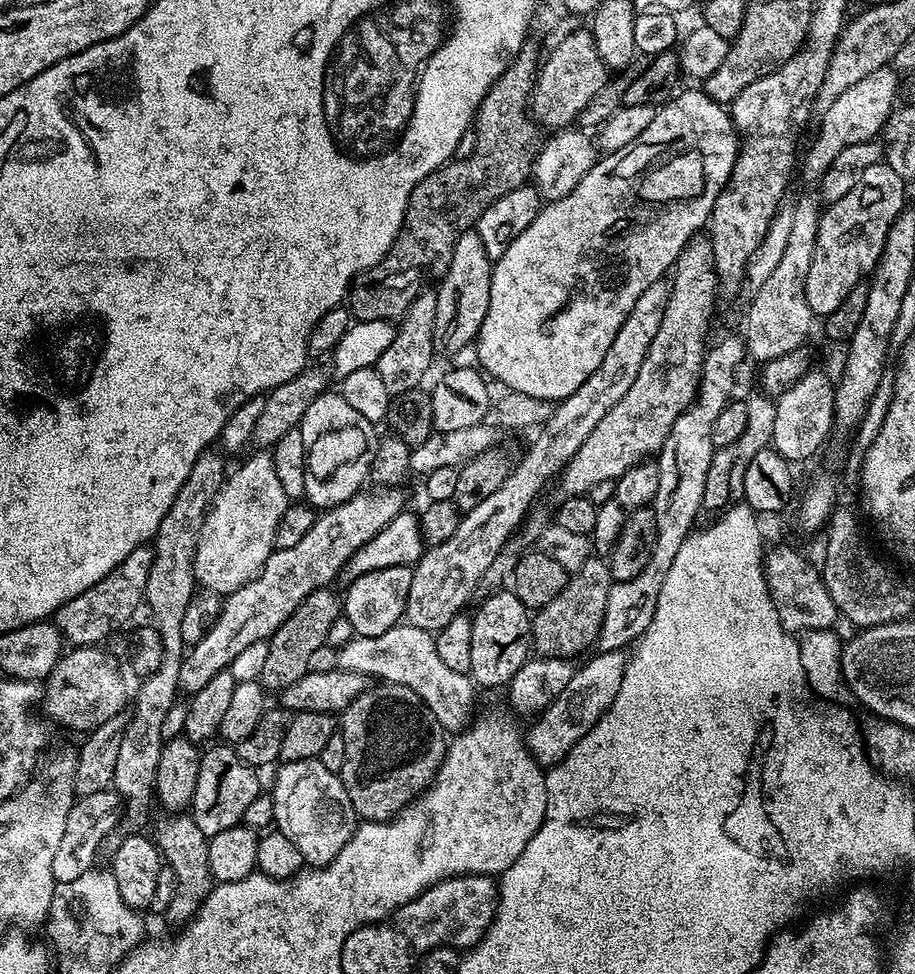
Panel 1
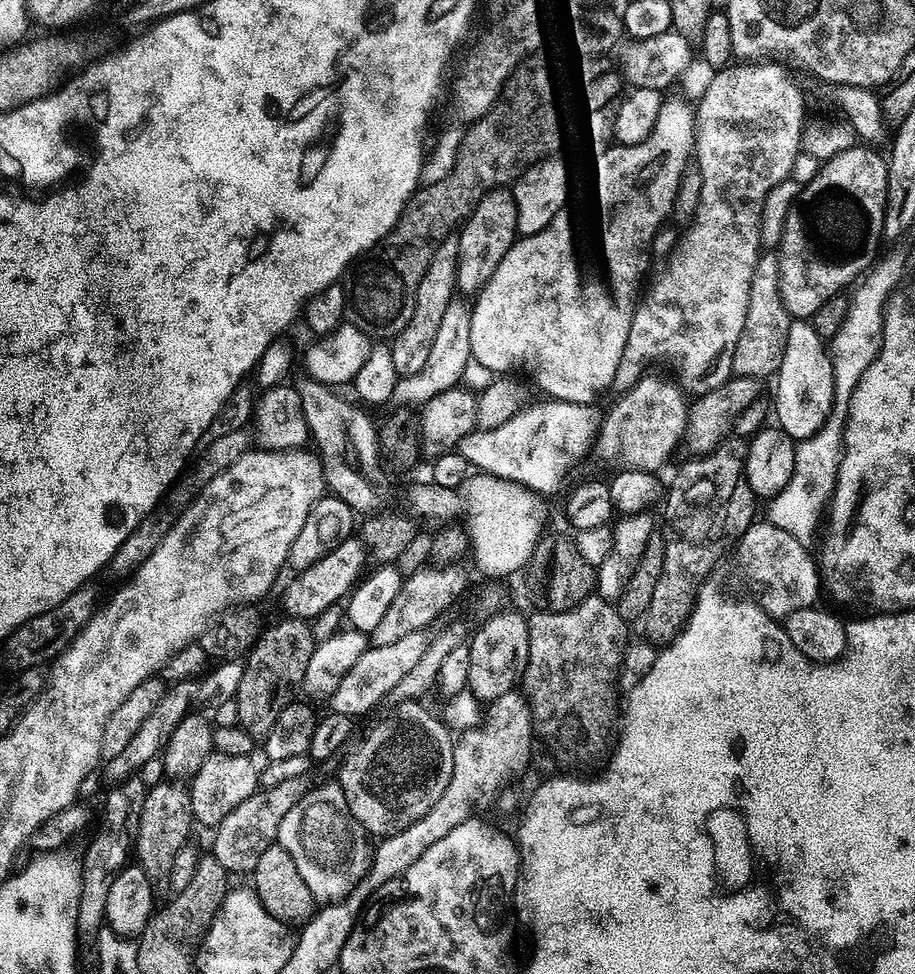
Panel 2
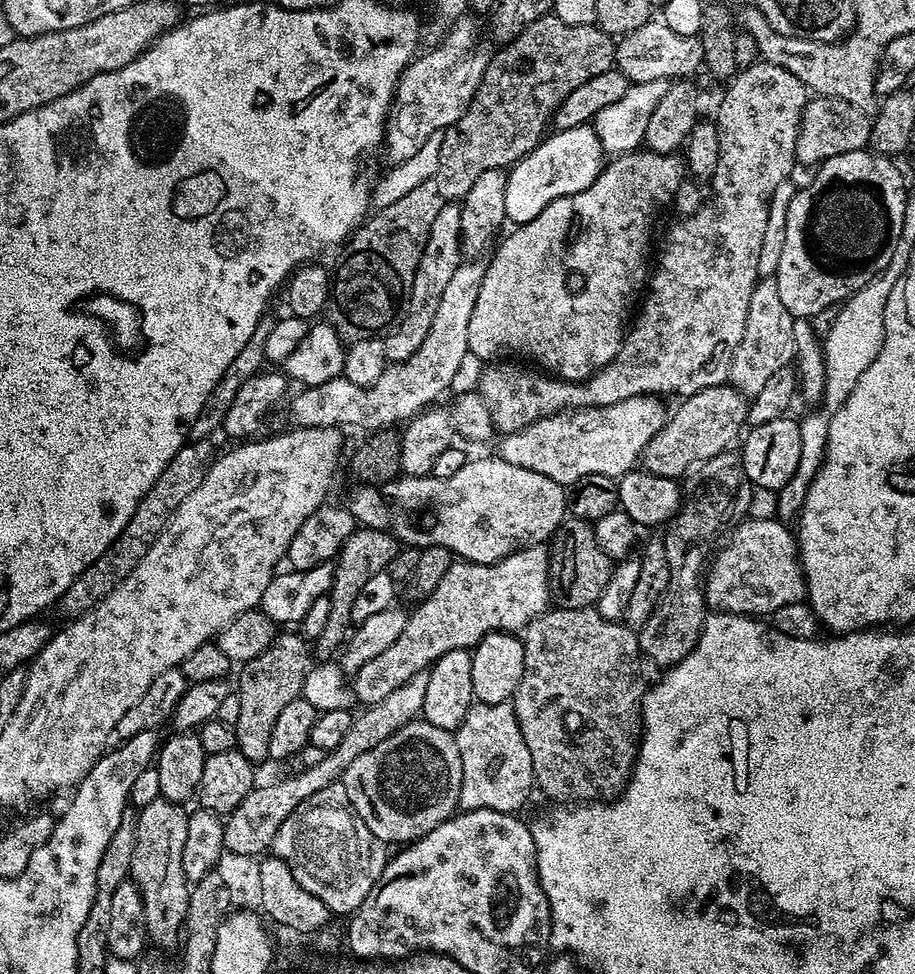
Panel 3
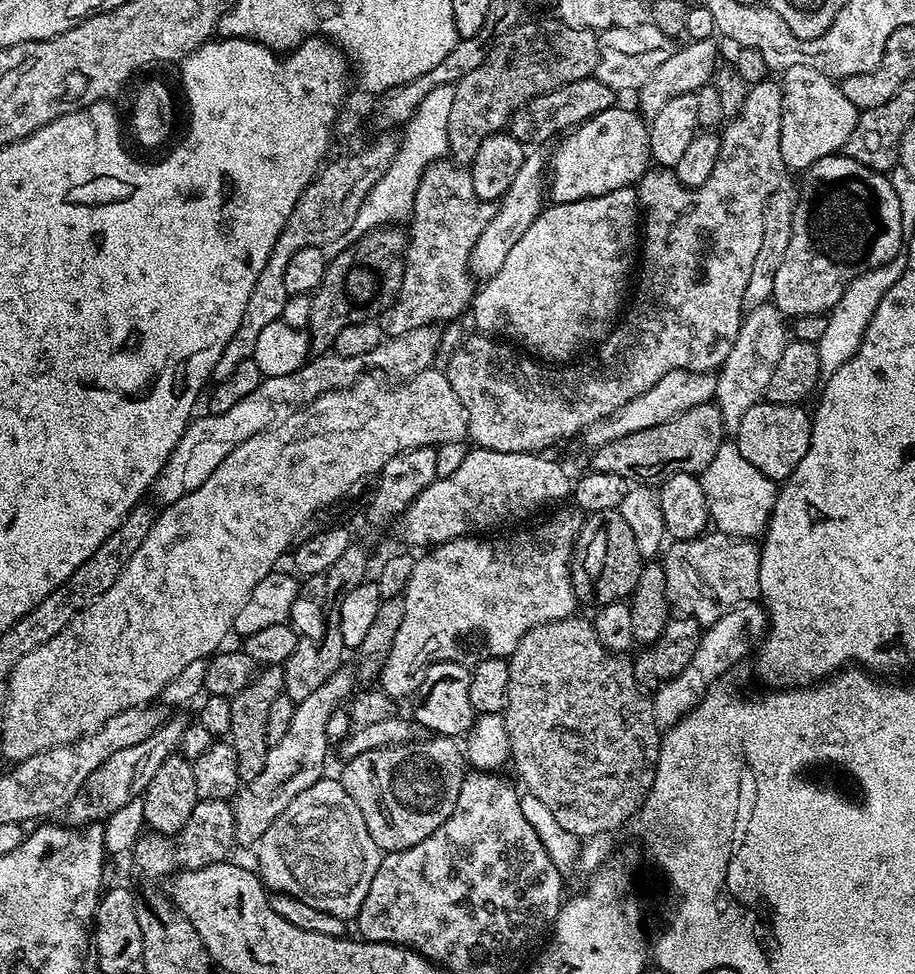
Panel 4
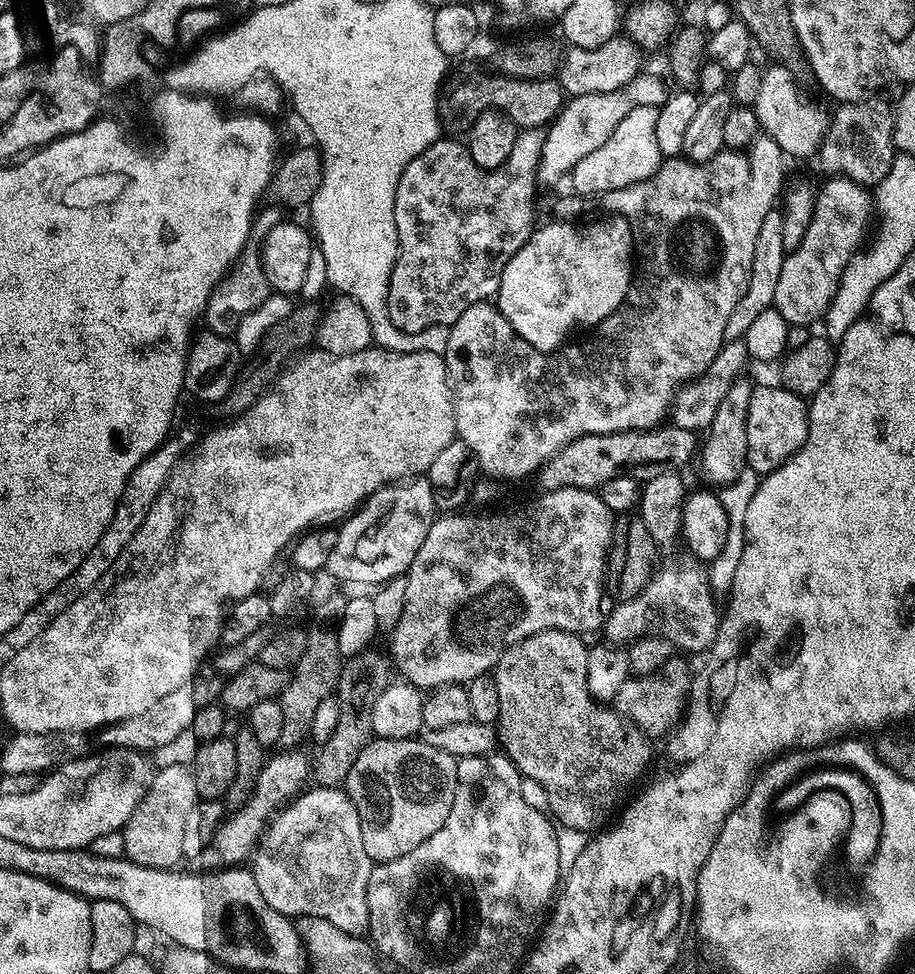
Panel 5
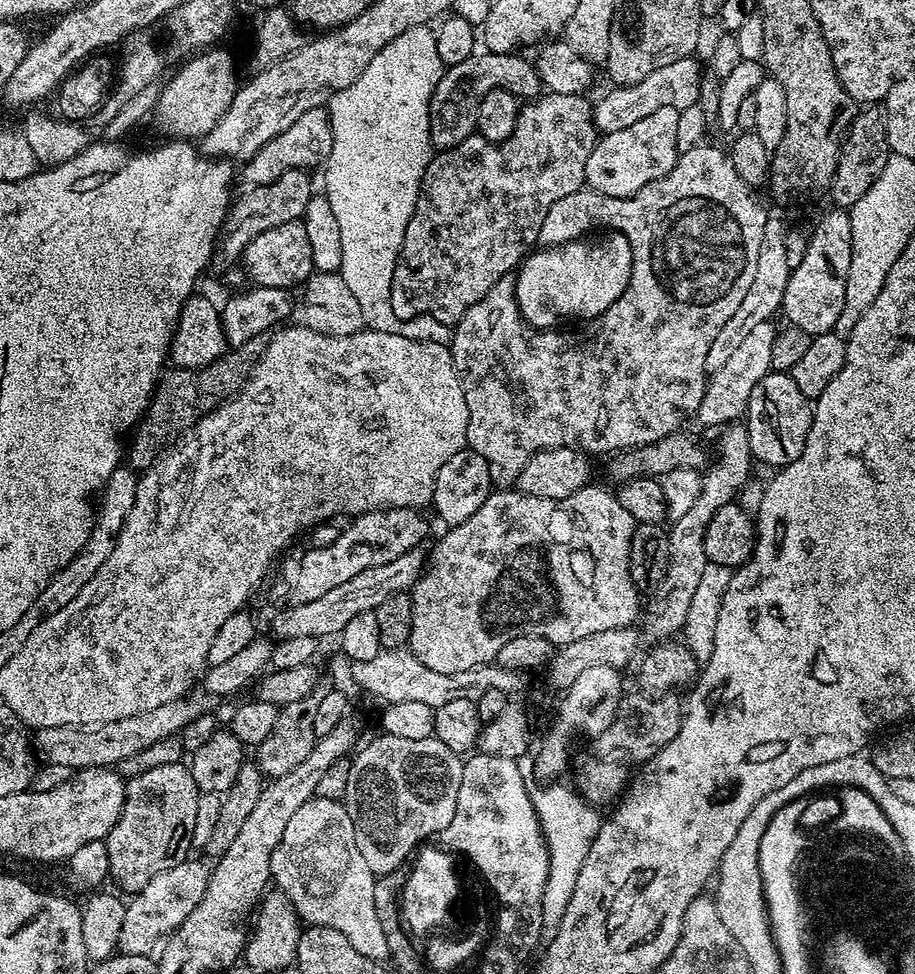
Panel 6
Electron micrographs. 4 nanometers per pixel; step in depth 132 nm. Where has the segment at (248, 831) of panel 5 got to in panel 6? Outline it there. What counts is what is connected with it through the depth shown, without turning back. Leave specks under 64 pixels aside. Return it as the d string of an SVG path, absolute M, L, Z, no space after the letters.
M189 858L178 862L178 866L170 866L170 870L162 870L162 874L154 874L154 878L124 905L126 918L122 920L117 951L123 956L151 955L182 922L186 922L186 918L190 918L190 914L194 914L194 906L198 906L202 894L206 894L209 871L209 865Z

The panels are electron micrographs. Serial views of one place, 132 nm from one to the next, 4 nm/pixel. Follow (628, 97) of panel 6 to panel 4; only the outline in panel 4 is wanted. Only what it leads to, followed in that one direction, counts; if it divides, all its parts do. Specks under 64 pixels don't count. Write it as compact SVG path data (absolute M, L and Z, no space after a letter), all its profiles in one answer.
M532 150L525 155L522 162L522 170L518 170L518 175L514 177L514 182L510 190L495 205L490 222L486 230L478 236L478 242L474 244L469 267L473 277L487 278L498 274L502 270L502 262L510 255L510 250L514 250L514 245L522 239L522 234L534 226L534 218L544 211L546 207L546 156L542 151Z

